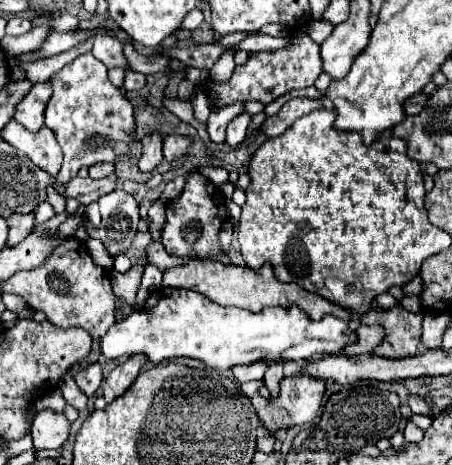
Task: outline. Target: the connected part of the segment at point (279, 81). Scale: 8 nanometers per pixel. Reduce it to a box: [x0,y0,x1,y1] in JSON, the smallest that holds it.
[205,29,321,109]

